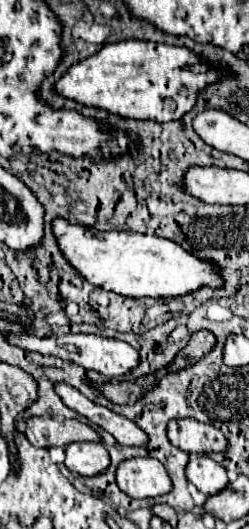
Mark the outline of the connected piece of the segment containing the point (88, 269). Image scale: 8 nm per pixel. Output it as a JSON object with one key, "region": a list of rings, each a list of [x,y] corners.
{"region":[[[64,218],[52,220],[52,232],[56,236],[62,256],[80,276],[84,276],[90,284],[116,292],[120,296],[174,298],[194,292],[200,286],[222,286],[222,278],[216,274],[212,264],[198,260],[194,254],[184,252],[178,244],[166,238],[146,236],[128,230],[100,232],[96,228],[70,224]]]}

